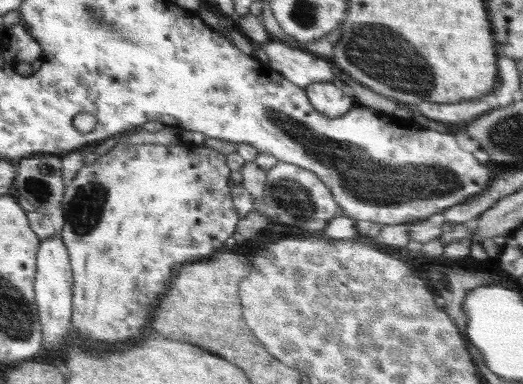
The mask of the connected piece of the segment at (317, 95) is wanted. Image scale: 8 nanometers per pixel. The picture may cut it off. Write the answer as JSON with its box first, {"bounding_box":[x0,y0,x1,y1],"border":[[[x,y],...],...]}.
{"bounding_box":[306,81,356,117],"border":[[[332,81],[312,83],[306,87],[307,97],[318,113],[326,117],[340,117],[356,106],[353,97],[344,94],[342,88]]]}

